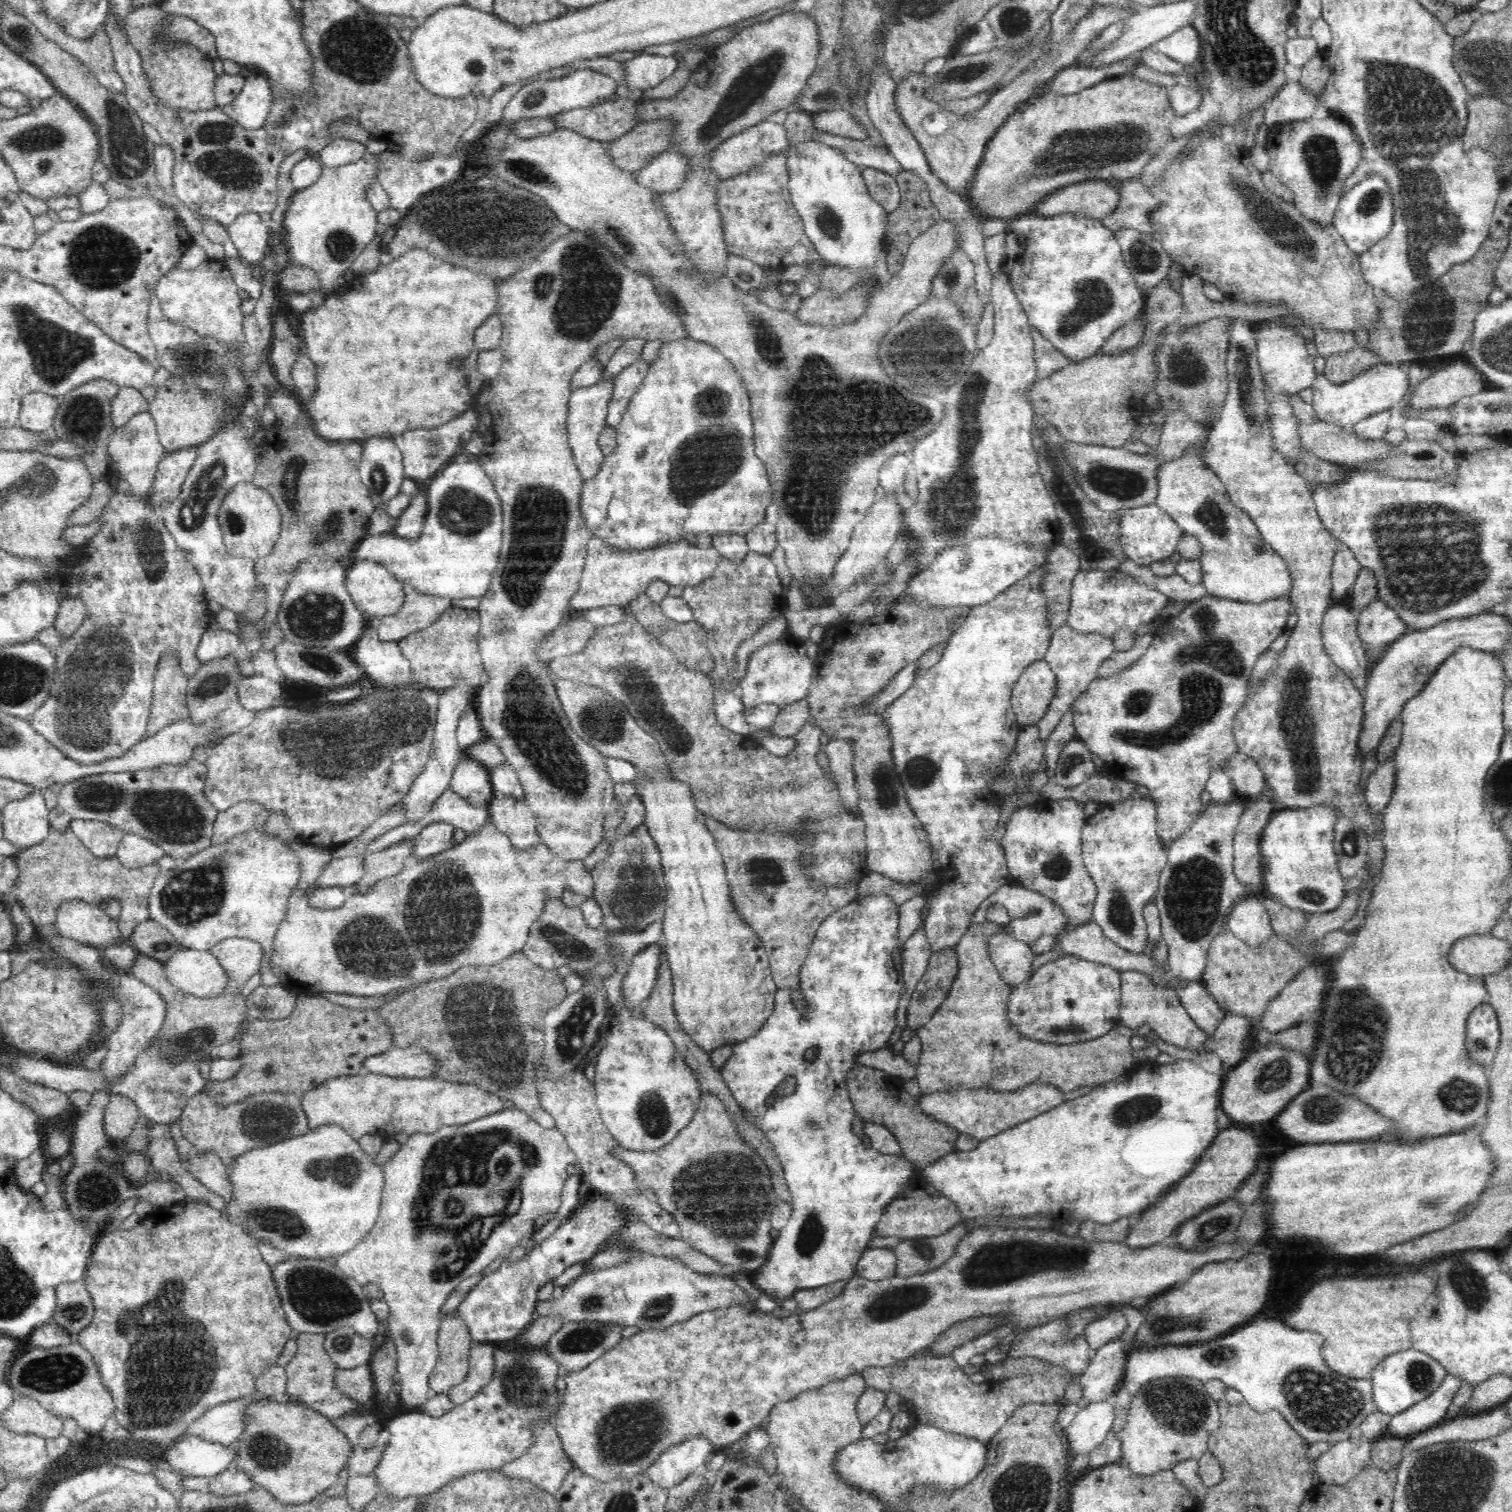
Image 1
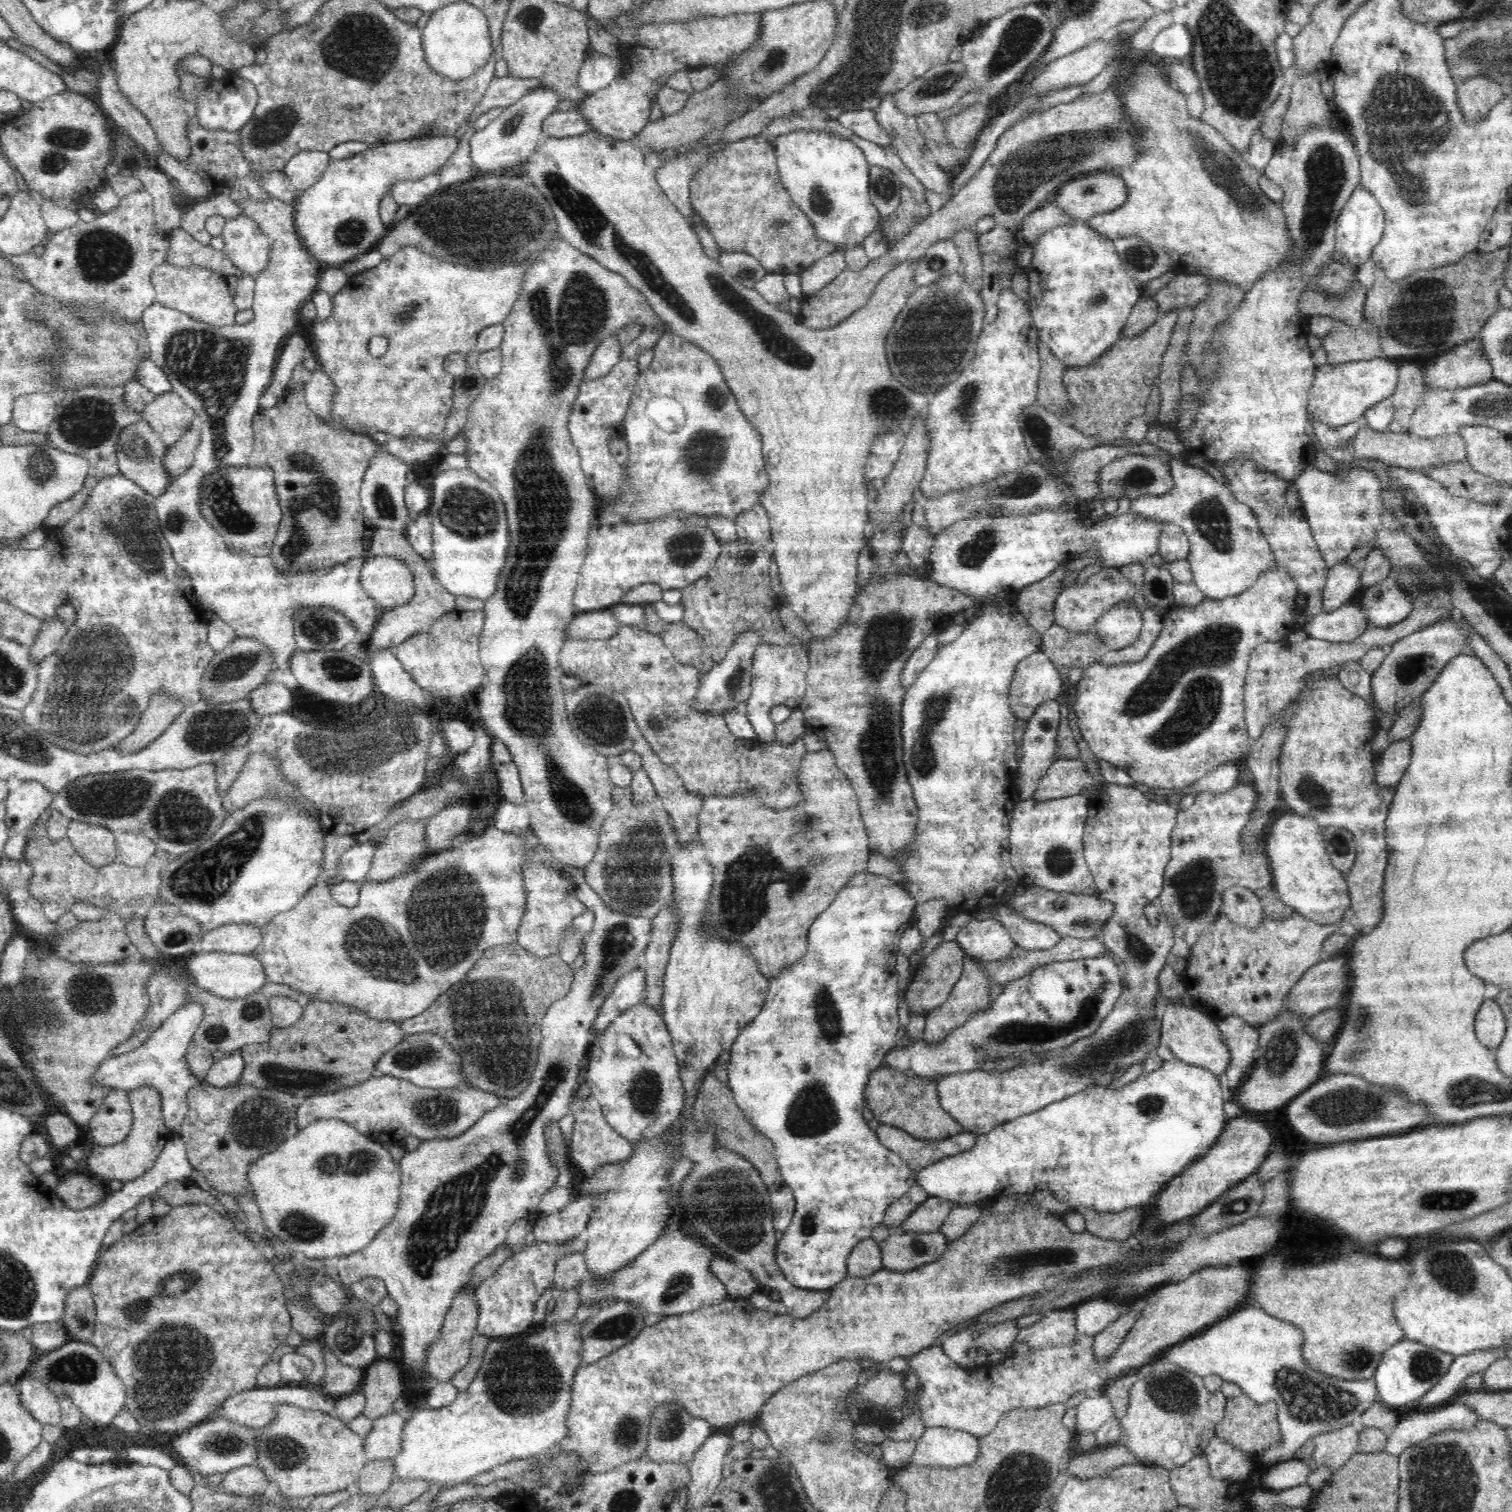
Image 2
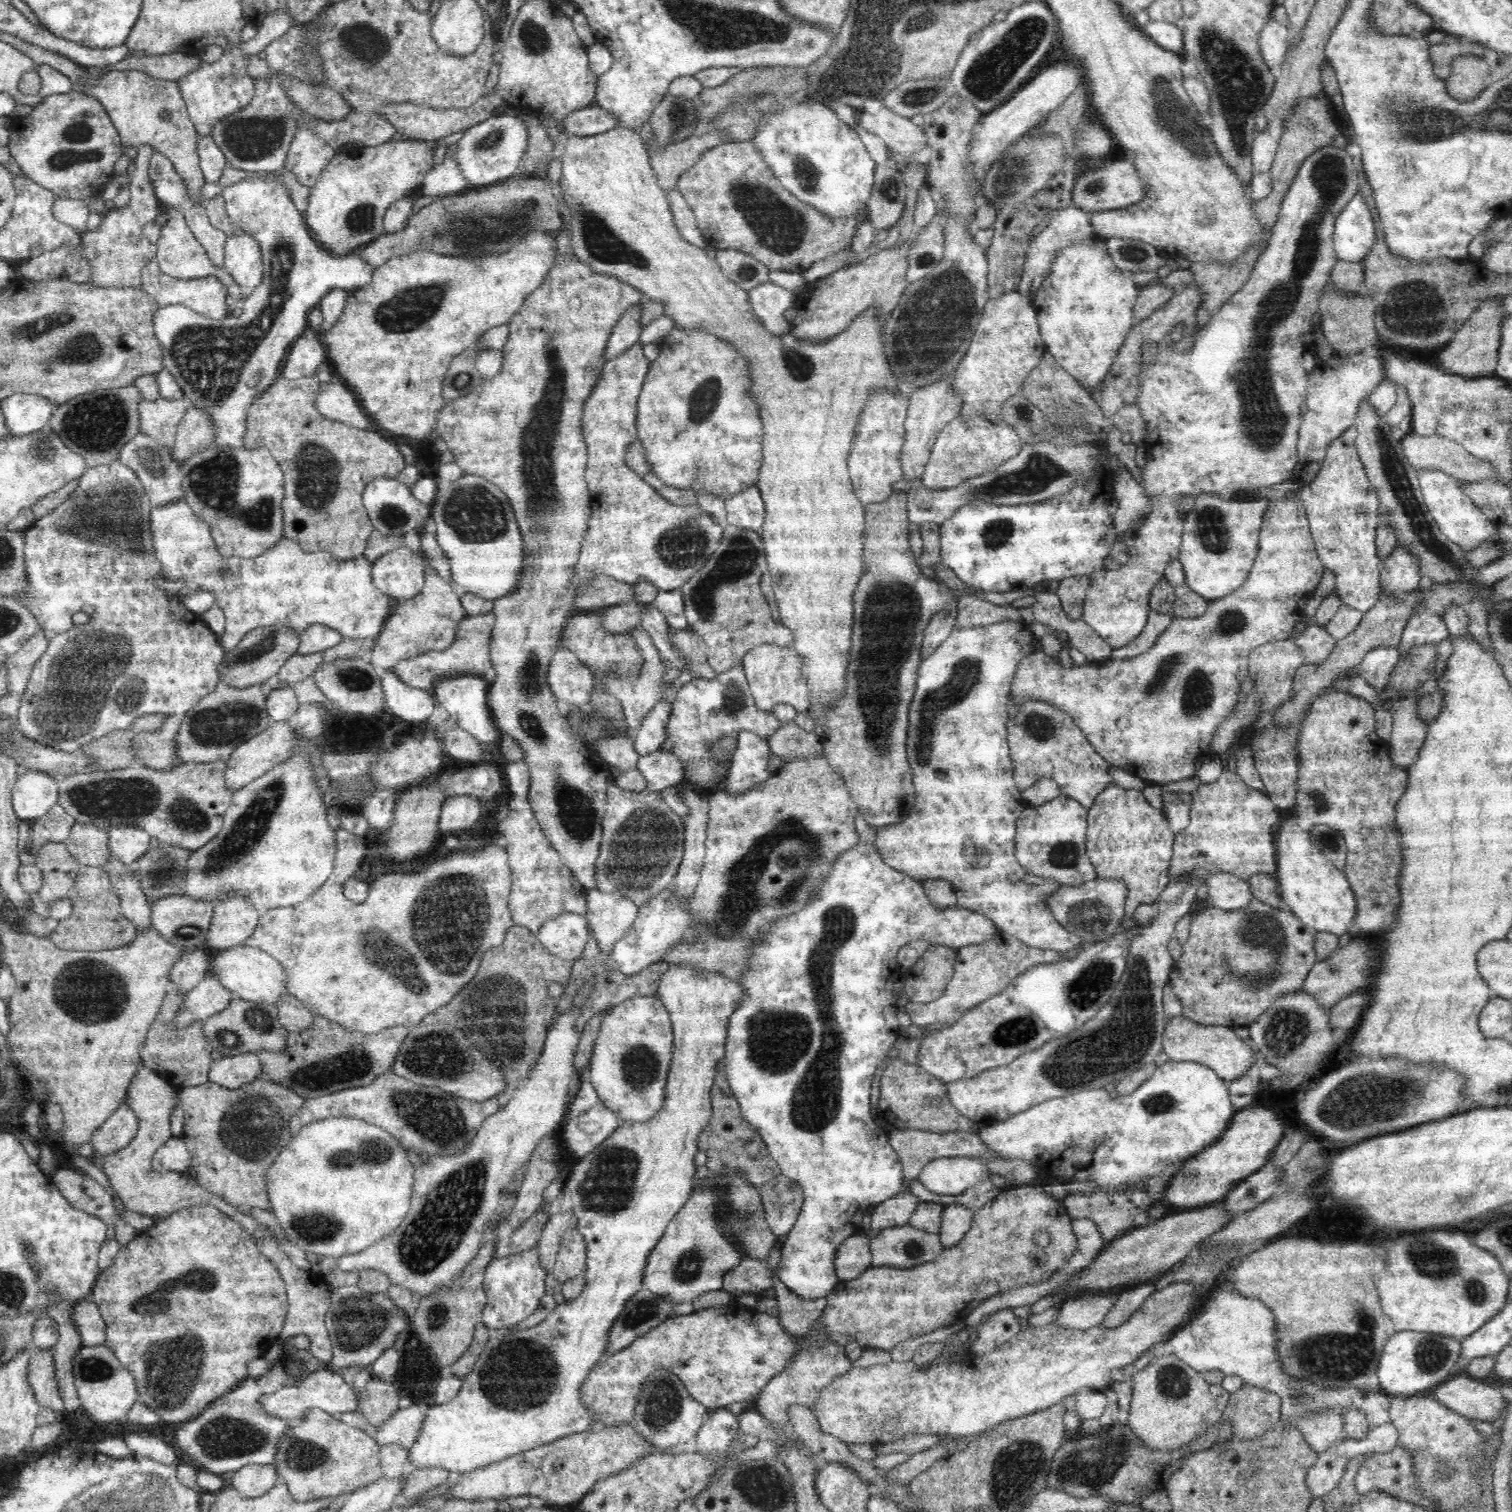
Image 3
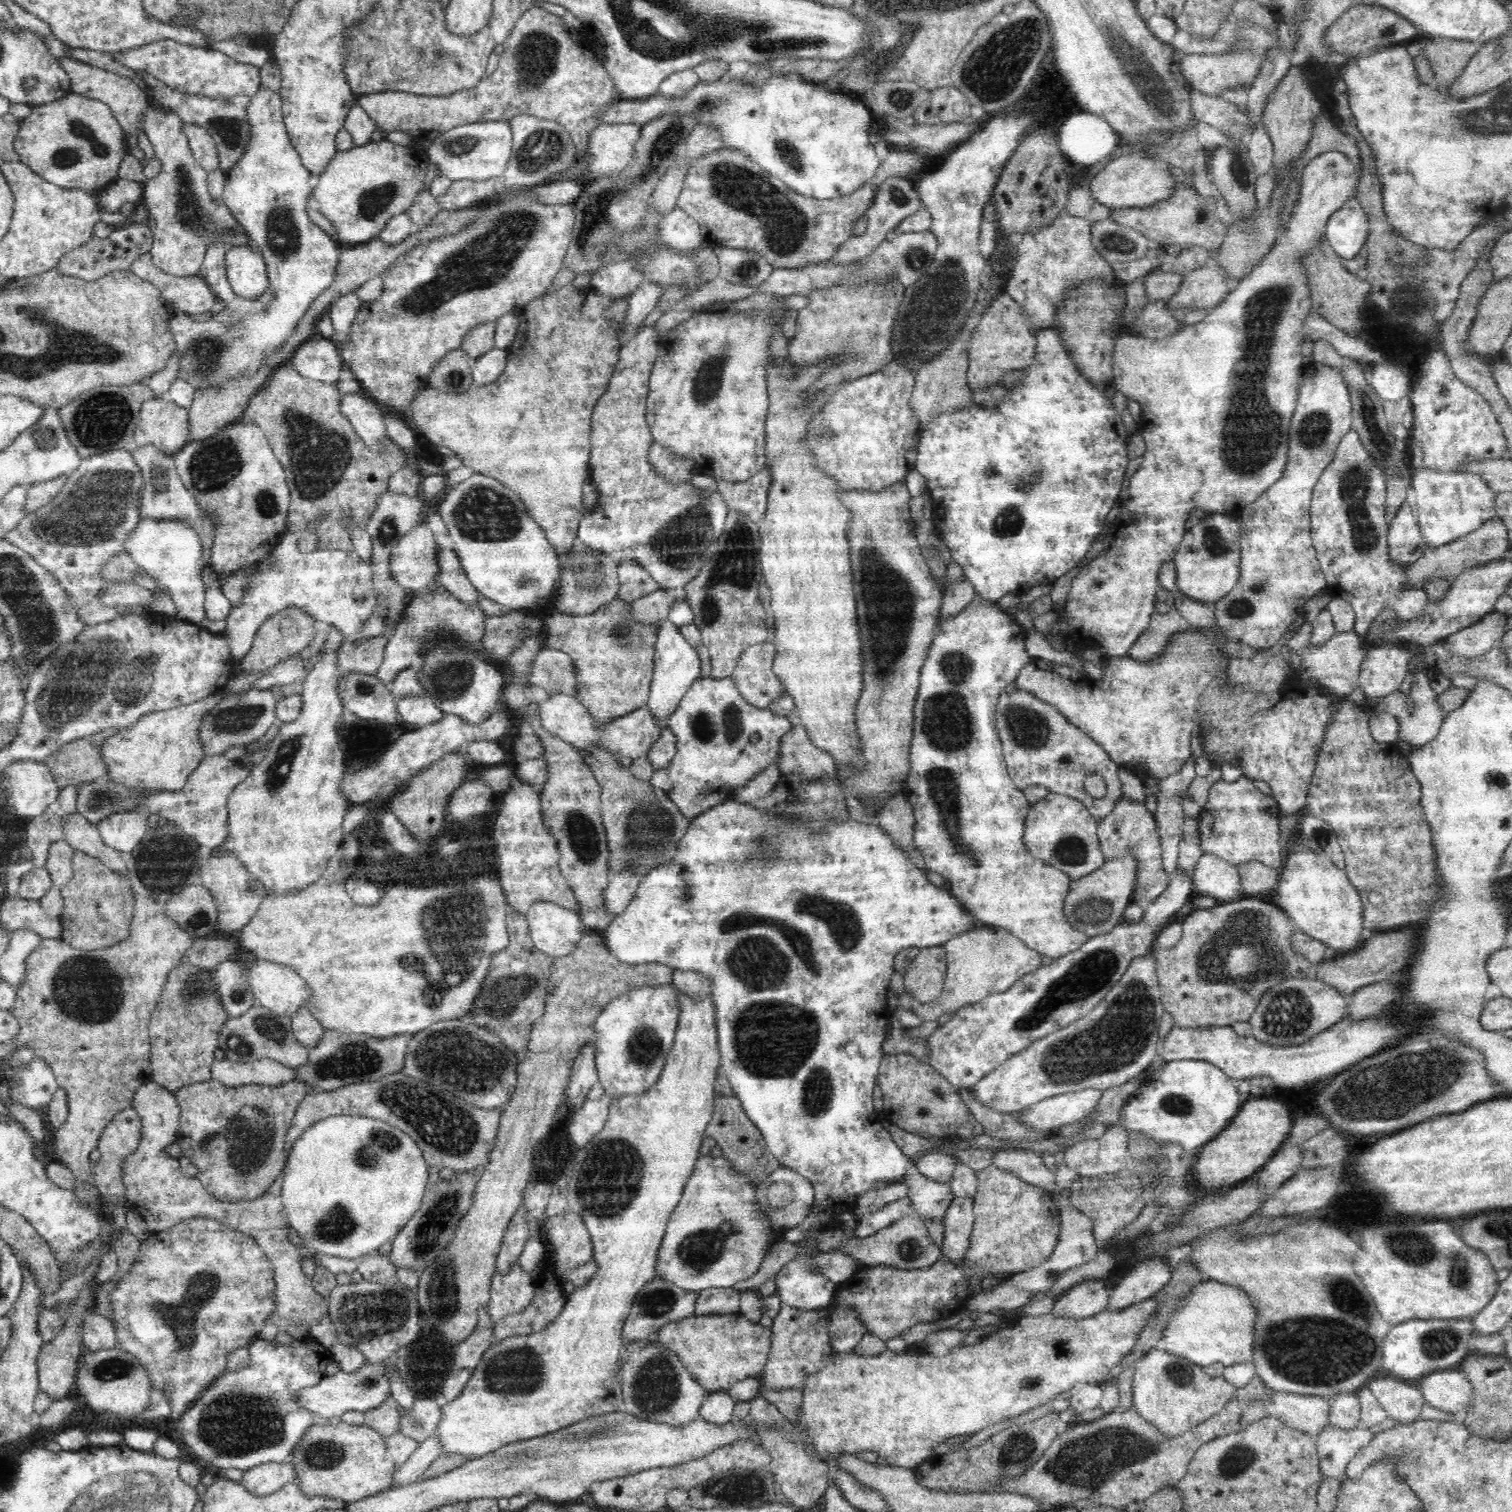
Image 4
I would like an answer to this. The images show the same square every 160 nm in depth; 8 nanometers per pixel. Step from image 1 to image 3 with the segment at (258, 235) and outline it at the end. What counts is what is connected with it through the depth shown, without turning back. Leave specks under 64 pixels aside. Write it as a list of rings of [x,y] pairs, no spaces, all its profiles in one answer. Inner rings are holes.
[[[243,230],[228,236],[225,242],[223,268],[240,287],[251,291],[263,279],[263,258],[260,243]]]

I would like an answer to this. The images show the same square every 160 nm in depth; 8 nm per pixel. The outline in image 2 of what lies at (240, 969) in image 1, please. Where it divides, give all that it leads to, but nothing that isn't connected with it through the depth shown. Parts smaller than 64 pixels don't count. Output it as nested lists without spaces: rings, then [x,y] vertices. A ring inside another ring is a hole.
[[[224,924],[202,937],[202,953],[253,954],[262,942],[261,929],[253,924]]]

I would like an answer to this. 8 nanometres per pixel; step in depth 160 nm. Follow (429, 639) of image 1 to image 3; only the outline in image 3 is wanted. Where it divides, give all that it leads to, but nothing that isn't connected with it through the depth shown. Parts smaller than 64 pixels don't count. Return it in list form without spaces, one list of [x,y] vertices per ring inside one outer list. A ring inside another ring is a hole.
[[[492,612],[485,615],[474,615],[464,617],[456,629],[455,641],[446,650],[431,650],[418,653],[416,658],[398,662],[394,666],[394,673],[400,680],[410,686],[431,691],[434,684],[442,678],[450,676],[460,676],[460,674],[473,674],[474,676],[484,676],[490,681],[493,677],[493,665],[490,663],[489,640],[492,634],[492,627],[495,616]]]

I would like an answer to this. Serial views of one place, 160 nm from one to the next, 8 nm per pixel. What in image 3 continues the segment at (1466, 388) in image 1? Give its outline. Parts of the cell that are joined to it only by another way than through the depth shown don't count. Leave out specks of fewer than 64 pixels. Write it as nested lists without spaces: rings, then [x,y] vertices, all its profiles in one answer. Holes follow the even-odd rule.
[[[1488,298],[1476,308],[1476,312],[1465,321],[1461,331],[1457,331],[1453,339],[1438,357],[1438,368],[1449,375],[1462,376],[1464,378],[1490,377],[1495,375],[1498,349],[1500,346],[1503,316],[1508,313],[1499,298]]]

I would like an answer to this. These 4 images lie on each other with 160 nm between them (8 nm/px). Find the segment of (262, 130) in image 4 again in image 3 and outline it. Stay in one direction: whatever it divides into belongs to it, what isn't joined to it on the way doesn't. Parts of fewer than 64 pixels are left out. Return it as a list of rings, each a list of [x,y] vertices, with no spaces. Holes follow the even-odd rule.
[[[261,172],[254,174],[254,177],[249,177],[244,181],[238,181],[237,184],[224,188],[221,194],[224,197],[224,204],[226,205],[226,212],[231,222],[240,224],[241,230],[246,234],[252,235],[254,239],[260,243],[261,255],[263,258],[263,279],[262,282],[251,290],[251,295],[244,300],[242,304],[243,313],[239,317],[232,317],[228,315],[223,320],[211,320],[211,318],[202,316],[197,312],[194,312],[191,308],[182,304],[171,304],[170,306],[163,306],[156,310],[154,318],[154,331],[156,338],[160,341],[162,348],[164,349],[164,368],[174,377],[174,380],[180,385],[180,388],[185,394],[185,399],[189,404],[203,410],[211,420],[215,432],[215,441],[213,446],[219,446],[220,448],[245,448],[244,446],[244,434],[246,434],[246,418],[248,416],[248,408],[254,404],[256,398],[264,394],[268,387],[277,379],[280,375],[280,368],[284,362],[284,358],[290,348],[290,345],[308,328],[308,312],[311,308],[318,306],[323,296],[326,296],[331,290],[342,289],[346,291],[354,291],[360,287],[366,286],[372,282],[373,268],[368,266],[368,262],[364,258],[360,257],[357,252],[349,253],[348,255],[338,255],[324,249],[321,244],[315,240],[313,234],[309,231],[307,224],[305,223],[305,215],[302,214],[293,203],[288,193],[288,186],[280,185],[278,181],[274,181],[269,174],[264,177]]]

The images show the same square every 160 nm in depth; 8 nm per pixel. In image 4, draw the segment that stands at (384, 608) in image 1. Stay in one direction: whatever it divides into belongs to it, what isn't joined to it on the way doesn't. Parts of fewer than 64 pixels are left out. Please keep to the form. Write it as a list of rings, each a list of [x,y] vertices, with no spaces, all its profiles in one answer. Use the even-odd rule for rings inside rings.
[[[426,522],[408,532],[392,550],[390,574],[406,592],[412,595],[436,583],[438,567],[438,545]]]

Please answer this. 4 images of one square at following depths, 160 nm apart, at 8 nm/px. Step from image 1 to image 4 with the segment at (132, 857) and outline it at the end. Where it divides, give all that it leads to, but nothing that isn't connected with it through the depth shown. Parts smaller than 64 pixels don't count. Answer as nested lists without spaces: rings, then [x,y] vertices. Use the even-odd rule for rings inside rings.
[[[129,811],[110,814],[97,826],[104,844],[127,856],[146,836],[149,830],[146,820],[146,815]]]

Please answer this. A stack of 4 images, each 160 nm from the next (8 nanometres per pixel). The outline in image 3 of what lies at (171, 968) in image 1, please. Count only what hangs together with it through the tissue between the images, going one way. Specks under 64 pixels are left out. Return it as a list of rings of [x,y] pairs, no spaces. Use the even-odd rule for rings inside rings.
[[[243,944],[214,952],[208,973],[215,974],[224,988],[247,1001],[276,1004],[276,999],[286,993],[284,982],[286,977],[281,964],[267,952]]]

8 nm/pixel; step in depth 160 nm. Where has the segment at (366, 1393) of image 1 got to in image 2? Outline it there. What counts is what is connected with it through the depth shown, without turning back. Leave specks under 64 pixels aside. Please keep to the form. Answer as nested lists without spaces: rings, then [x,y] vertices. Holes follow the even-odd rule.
[[[324,1343],[325,1374],[323,1391],[334,1398],[352,1394],[361,1389],[364,1378],[363,1367],[351,1367],[342,1364]]]

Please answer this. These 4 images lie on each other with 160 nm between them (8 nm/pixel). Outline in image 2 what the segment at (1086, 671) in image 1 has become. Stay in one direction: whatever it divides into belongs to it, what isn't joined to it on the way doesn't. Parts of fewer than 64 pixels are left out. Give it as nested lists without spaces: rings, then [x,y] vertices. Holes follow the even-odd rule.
[[[1054,623],[1042,636],[1041,651],[1052,661],[1052,664],[1058,671],[1064,668],[1071,671],[1074,666],[1080,665],[1080,669],[1084,672],[1092,664],[1098,662],[1098,650],[1100,650],[1100,646],[1103,645],[1102,639],[1100,639],[1096,630],[1069,631]],[[1050,700],[1043,702],[1034,710],[1032,718],[1027,721],[1027,727],[1023,734],[1023,743],[1021,744],[1021,763],[1018,764],[1019,781],[1018,787],[1021,800],[1033,799],[1039,780],[1045,776],[1050,765],[1058,759],[1055,755],[1056,735],[1061,719],[1060,701]]]

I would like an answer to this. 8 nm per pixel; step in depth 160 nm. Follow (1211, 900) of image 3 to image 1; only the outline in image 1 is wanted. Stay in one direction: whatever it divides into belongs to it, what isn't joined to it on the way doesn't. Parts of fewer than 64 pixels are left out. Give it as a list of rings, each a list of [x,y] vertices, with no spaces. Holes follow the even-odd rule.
[[[1246,896],[1230,910],[1226,926],[1251,948],[1258,948],[1275,934],[1262,897]]]

